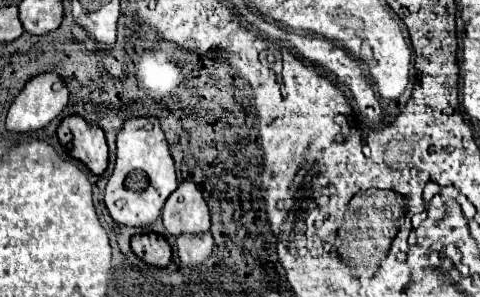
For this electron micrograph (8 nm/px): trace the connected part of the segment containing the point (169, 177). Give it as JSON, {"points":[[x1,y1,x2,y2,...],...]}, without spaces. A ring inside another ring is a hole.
{"points":[[132,118,126,120,122,130,118,132,116,144,116,166,104,194,106,208,114,222,138,230,148,230,152,222,160,218,162,206,168,200,168,196,178,188,168,142,156,118]]}

